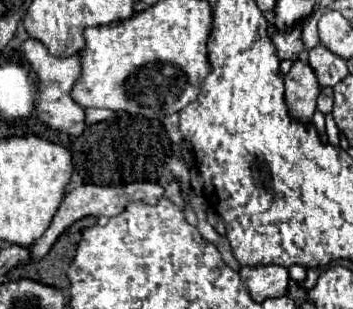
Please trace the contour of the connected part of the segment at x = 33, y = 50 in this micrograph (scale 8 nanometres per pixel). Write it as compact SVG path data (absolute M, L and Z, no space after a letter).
M27 39L23 43L23 55L25 59L31 63L33 71L39 77L39 103L37 103L37 115L39 119L49 125L51 129L63 131L71 137L77 137L83 133L85 129L85 113L83 107L79 107L73 99L71 99L71 87L77 81L79 73L81 73L81 65L79 65L79 55L71 55L67 59L59 59L49 55L49 51L35 39Z

